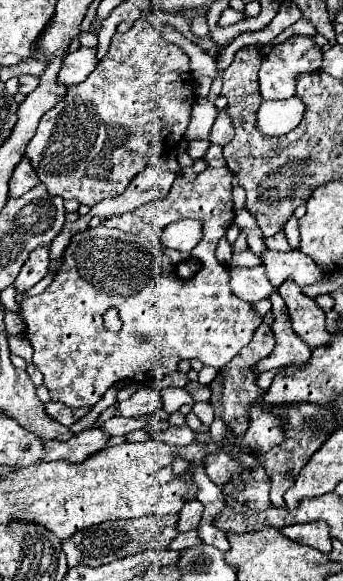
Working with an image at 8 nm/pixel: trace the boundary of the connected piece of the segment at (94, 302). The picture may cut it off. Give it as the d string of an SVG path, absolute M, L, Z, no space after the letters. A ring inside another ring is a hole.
M207 167L193 181L179 175L165 197L149 201L131 213L111 217L99 227L85 229L71 239L63 253L65 261L59 267L53 283L43 293L21 303L25 335L35 349L33 363L43 373L43 383L53 401L61 401L69 407L95 405L113 383L121 379L161 379L173 373L181 359L197 357L203 365L223 369L249 343L263 317L251 309L251 303L241 301L231 293L229 269L215 259L217 243L235 219L231 199L233 177L235 175L227 167ZM185 217L201 219L203 223L203 237L195 251L181 253L163 247L163 229L169 223ZM185 259L197 259L201 263L199 273L187 281L175 275L177 263ZM109 307L117 307L123 321L123 327L117 333L107 331L103 323L103 313ZM137 337L149 337L149 341L141 343Z

